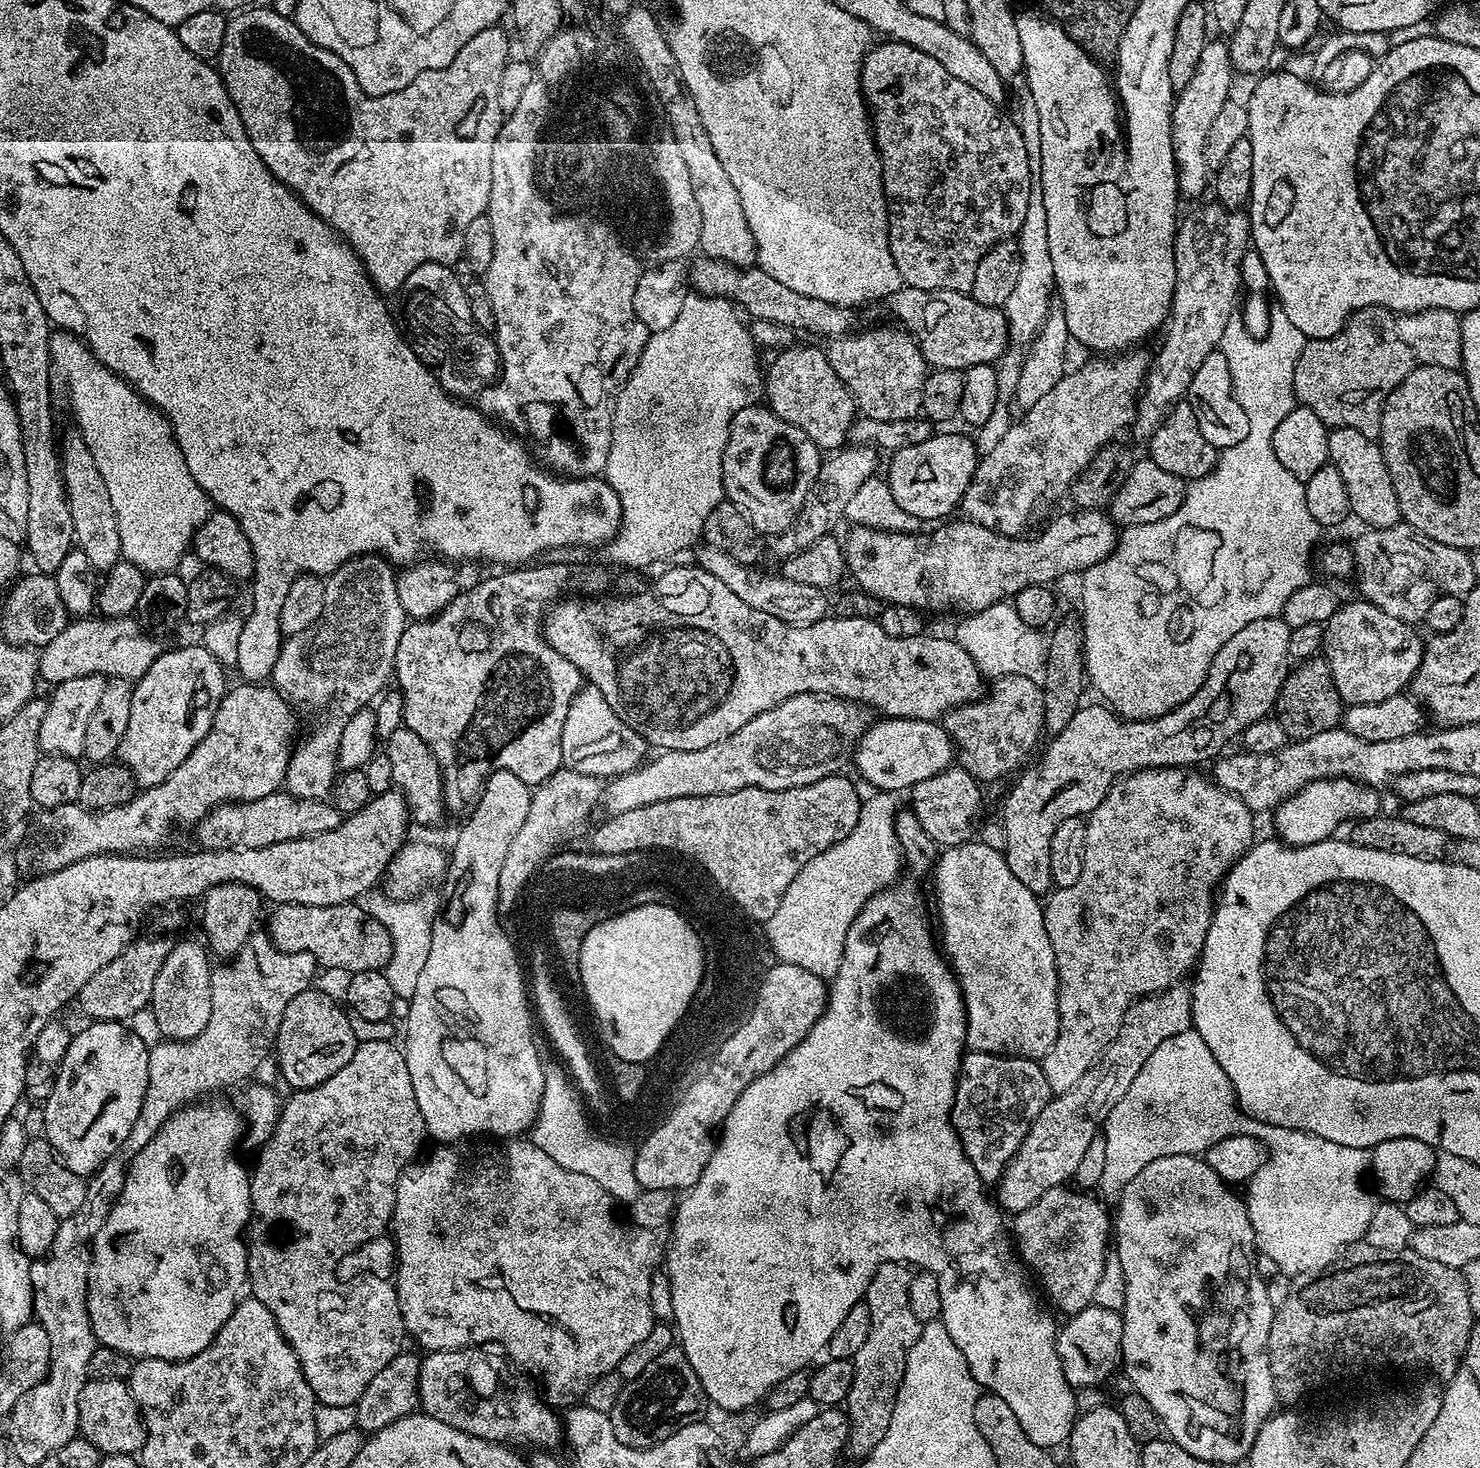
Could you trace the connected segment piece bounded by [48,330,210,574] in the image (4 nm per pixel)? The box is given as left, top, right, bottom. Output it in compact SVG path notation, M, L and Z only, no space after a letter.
M63 330L53 331L48 341L48 355L51 375L55 379L57 376L64 384L72 384L72 412L80 427L78 432L97 461L102 462L102 471L114 497L116 517L122 526L123 539L136 548L135 552L141 552L140 548L144 548L144 556L136 556L136 560L140 560L137 567L145 574L171 573L175 569L172 567L176 564L176 556L184 552L180 545L180 531L188 527L192 530L199 528L210 511L210 501L198 482L194 482L194 474L190 474L190 466L186 464L186 458L172 434L172 425L165 420L164 413L138 395L128 381L104 367L104 363L80 337Z

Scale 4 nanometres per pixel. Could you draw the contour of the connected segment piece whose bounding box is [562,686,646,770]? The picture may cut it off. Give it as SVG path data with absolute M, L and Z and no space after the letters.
M595 686L581 687L576 697L572 700L572 704L568 708L566 714L566 726L562 726L562 764L565 769L570 769L570 762L582 762L584 758L598 754L600 752L600 744L606 742L606 738L612 740L612 746L616 746L614 742L622 740L622 756L616 756L616 768L624 768L630 764L638 765L645 757L644 748L646 749L646 741L643 736L639 736L633 728L629 726L622 718L618 718L618 714L614 714L614 710L610 710L610 702L606 702L606 698L602 698L602 694Z

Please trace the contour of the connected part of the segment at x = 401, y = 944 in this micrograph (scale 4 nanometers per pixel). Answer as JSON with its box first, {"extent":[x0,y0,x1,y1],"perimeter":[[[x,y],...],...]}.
{"extent":[367,893,436,1002],"perimeter":[[[375,893],[367,903],[371,916],[386,926],[392,938],[391,961],[384,969],[387,981],[394,990],[397,999],[407,1002],[412,999],[419,975],[426,966],[430,954],[430,942],[433,938],[433,922],[436,908],[422,900],[423,898],[395,898],[385,893]]]}

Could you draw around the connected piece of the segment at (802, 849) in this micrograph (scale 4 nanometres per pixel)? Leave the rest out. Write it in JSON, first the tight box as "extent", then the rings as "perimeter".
{"extent":[590,774,862,917],"perimeter":[[[844,774],[827,776],[810,786],[798,786],[790,790],[762,790],[744,788],[716,796],[674,797],[650,805],[638,806],[625,813],[611,815],[606,824],[600,824],[590,836],[590,846],[598,846],[602,855],[623,858],[627,852],[644,852],[647,848],[665,848],[668,852],[681,852],[689,861],[700,857],[711,868],[716,878],[732,892],[732,896],[744,905],[753,916],[766,917],[779,908],[782,896],[798,878],[798,870],[806,866],[818,854],[833,848],[842,838],[854,830],[860,817],[862,796],[844,777]]]}

